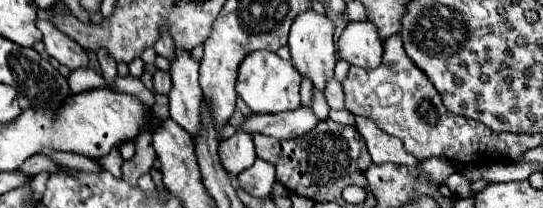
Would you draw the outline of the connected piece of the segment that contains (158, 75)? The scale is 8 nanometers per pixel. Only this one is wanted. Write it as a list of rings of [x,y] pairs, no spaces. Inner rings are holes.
[[[156,69],[154,71],[154,87],[156,87],[156,91],[162,93],[162,95],[166,95],[170,91],[170,85],[172,85],[170,83],[170,73]]]

